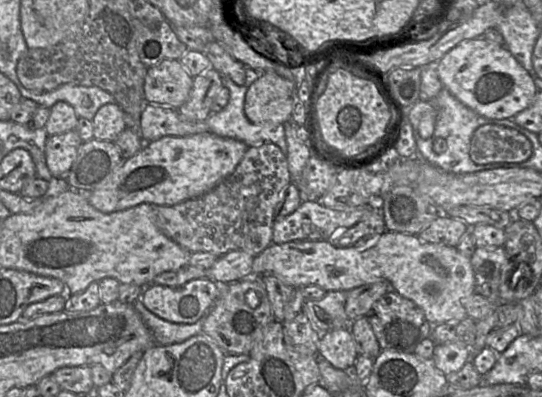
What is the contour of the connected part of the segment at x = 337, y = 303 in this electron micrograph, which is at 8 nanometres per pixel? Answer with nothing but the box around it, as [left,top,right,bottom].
[302,291,352,334]

